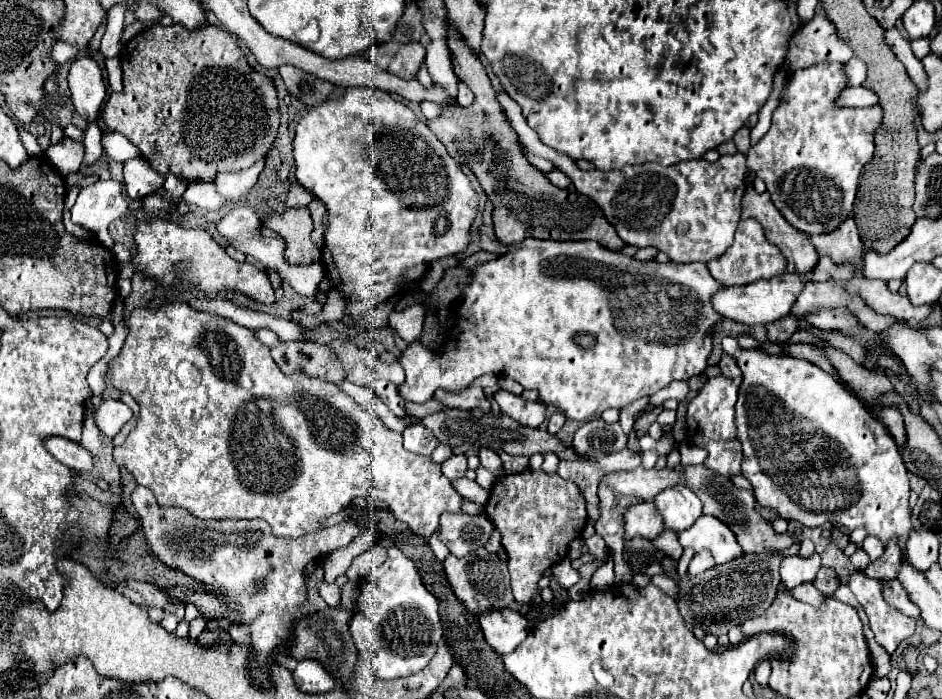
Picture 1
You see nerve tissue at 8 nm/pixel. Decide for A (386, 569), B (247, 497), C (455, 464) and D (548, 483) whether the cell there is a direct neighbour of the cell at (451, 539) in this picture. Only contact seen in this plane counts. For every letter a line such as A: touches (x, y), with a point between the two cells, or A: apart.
A: apart
B: touches (446, 512)
C: apart
D: touches (490, 520)

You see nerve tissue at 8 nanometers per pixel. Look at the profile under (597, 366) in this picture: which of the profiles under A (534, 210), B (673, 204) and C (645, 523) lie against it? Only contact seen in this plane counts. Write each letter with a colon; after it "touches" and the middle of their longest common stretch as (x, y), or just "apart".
A: touches (566, 240)
B: touches (688, 262)
C: apart

